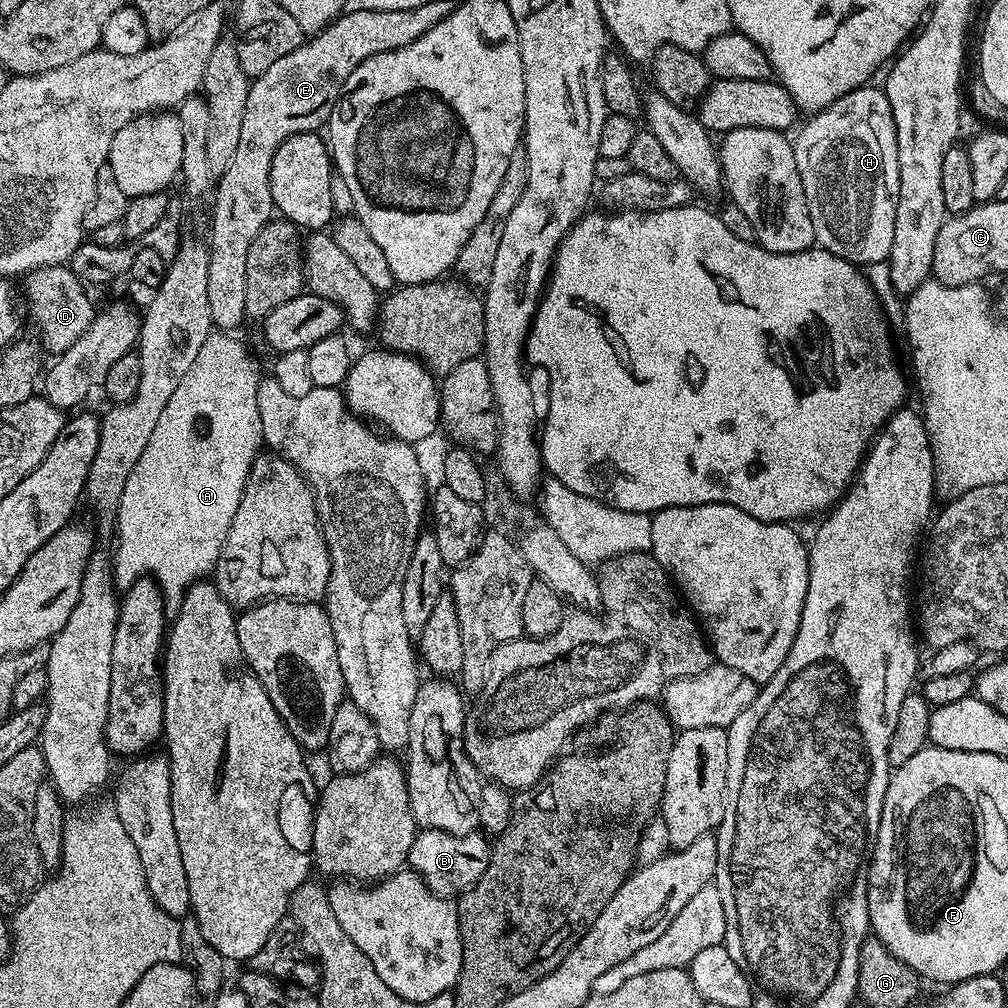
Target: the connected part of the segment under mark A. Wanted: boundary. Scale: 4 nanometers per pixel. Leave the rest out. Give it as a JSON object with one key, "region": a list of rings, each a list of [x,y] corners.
{"region":[[[216,330],[213,331],[212,335],[206,338],[206,342],[202,342],[202,350],[198,350],[198,358],[194,358],[194,363],[190,365],[190,371],[182,377],[182,382],[178,382],[178,387],[174,389],[174,394],[170,394],[170,402],[166,402],[166,406],[163,408],[161,416],[158,417],[158,423],[154,426],[154,434],[150,434],[150,442],[146,442],[146,450],[142,450],[142,458],[138,458],[138,462],[134,462],[134,470],[130,470],[130,478],[126,478],[126,486],[122,486],[122,498],[118,502],[118,506],[114,513],[114,537],[116,536],[117,540],[116,556],[114,552],[114,579],[116,581],[117,589],[126,590],[135,582],[135,580],[147,574],[151,579],[155,580],[156,584],[160,587],[160,593],[164,596],[164,603],[167,611],[172,614],[180,611],[180,603],[182,602],[185,592],[188,591],[188,587],[195,584],[198,580],[205,579],[209,574],[215,573],[216,564],[220,561],[220,555],[222,554],[222,546],[226,542],[226,538],[230,534],[230,526],[234,522],[234,514],[238,514],[238,502],[242,502],[242,494],[244,493],[244,487],[248,481],[250,466],[256,461],[256,457],[261,455],[262,445],[264,444],[262,418],[258,414],[258,386],[262,379],[262,373],[260,373],[259,366],[256,365],[255,358],[248,353],[247,346],[244,345],[242,341],[235,340],[232,336],[235,335],[229,334],[224,330]]]}

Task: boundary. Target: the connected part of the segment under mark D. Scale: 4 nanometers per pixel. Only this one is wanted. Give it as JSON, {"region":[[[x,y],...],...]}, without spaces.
{"region":[[[51,264],[45,268],[35,268],[27,273],[24,280],[24,300],[28,303],[28,316],[34,327],[40,331],[43,351],[59,354],[70,350],[86,330],[94,322],[98,311],[97,305],[92,305],[90,297],[84,293],[85,281],[78,279],[71,267],[62,264]]]}

